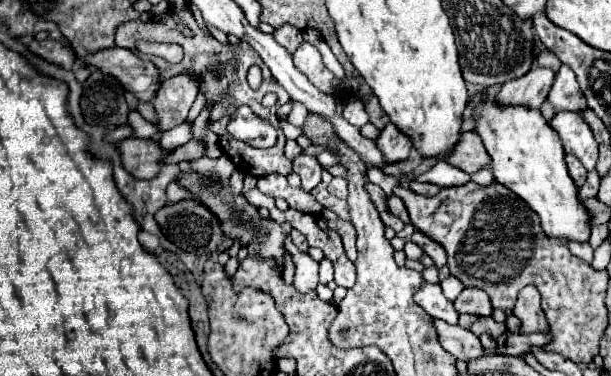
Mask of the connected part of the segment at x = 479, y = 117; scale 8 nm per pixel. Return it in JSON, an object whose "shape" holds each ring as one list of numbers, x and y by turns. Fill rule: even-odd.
{"shape":[[485,96,473,106,471,116,475,132,481,136,493,160,495,180,523,198,529,208,539,214,545,234,587,242,591,234,589,214,577,196,577,186,573,186,573,180,567,174,561,138,541,112,527,106,501,106]]}

